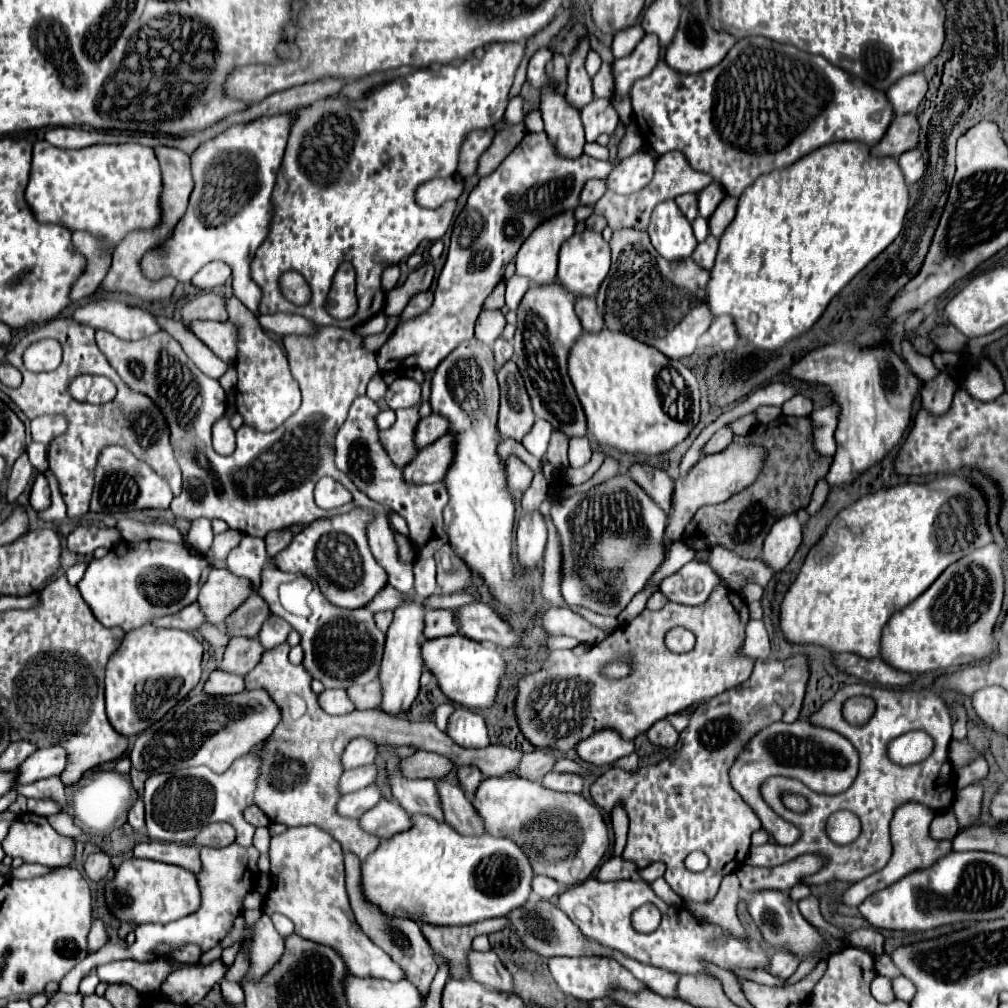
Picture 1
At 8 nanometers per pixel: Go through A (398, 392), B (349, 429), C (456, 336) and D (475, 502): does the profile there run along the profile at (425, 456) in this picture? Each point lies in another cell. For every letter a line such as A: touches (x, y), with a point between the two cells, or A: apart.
A: apart
B: touches (418, 483)
C: apart
D: touches (454, 454)

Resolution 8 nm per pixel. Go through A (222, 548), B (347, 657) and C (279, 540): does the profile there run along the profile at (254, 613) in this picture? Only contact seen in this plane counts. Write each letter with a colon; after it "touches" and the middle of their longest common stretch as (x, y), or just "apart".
A: apart
B: touches (265, 601)
C: apart

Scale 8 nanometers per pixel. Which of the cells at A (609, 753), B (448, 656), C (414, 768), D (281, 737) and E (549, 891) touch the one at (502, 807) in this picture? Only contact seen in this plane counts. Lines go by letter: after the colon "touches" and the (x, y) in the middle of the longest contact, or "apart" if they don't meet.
A: apart
B: apart
C: apart
D: touches (500, 776)
E: touches (551, 878)

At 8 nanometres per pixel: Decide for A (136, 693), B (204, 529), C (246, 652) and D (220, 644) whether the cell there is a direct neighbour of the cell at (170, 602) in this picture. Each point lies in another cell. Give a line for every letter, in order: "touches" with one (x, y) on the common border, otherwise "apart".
A: touches (138, 627)
B: touches (196, 549)
C: apart
D: touches (203, 583)

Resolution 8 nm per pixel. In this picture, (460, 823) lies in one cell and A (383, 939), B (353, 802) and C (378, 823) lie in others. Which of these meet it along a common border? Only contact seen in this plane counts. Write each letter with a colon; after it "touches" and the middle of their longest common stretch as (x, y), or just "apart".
A: apart
B: apart
C: apart

